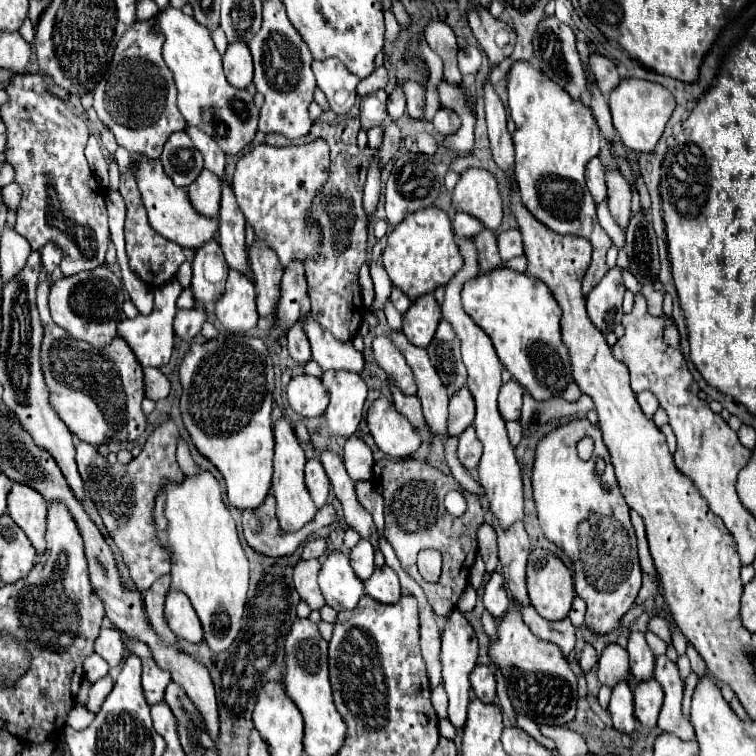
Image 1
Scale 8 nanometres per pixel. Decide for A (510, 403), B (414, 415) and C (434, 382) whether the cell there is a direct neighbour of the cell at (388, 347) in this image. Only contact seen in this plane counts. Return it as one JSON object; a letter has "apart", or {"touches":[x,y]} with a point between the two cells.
{"A":"apart","B":{"touches":[400,388]},"C":{"touches":[407,363]}}

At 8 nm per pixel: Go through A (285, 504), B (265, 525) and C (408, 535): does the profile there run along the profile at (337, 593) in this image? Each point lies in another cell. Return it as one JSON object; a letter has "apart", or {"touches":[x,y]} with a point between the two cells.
{"A":"apart","B":"apart","C":"apart"}

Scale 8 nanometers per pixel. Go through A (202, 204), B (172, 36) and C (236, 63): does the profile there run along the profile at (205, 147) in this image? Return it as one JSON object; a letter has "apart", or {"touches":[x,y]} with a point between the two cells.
{"A":{"touches":[211,171]},"B":{"touches":[211,138]},"C":"apart"}

